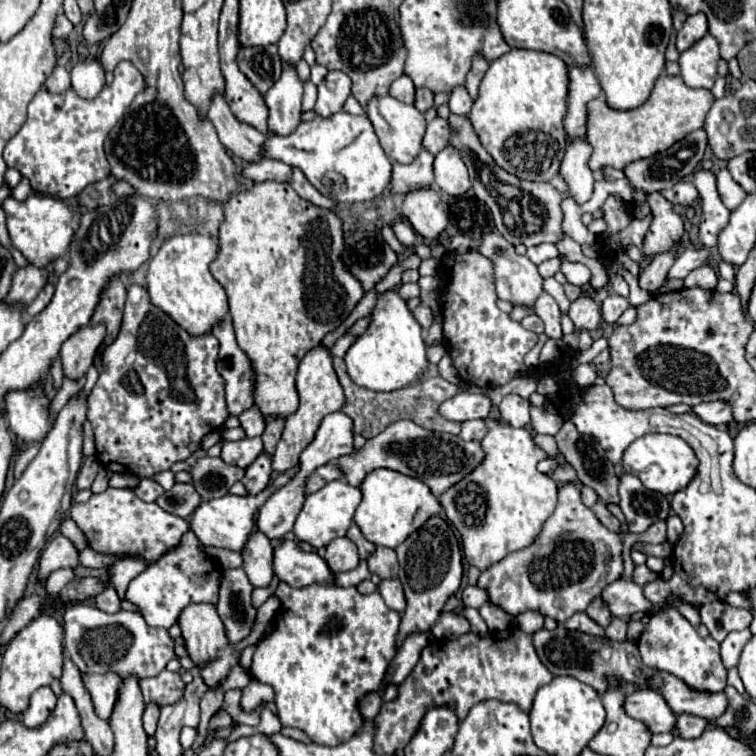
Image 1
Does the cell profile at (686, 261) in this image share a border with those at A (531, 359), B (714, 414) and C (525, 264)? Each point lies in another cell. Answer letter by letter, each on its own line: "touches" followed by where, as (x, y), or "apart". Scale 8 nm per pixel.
A: apart
B: apart
C: apart

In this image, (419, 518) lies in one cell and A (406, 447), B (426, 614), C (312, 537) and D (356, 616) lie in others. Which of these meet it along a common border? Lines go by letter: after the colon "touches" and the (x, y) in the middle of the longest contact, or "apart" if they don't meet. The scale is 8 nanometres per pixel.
A: touches (401, 473)
B: touches (416, 531)
C: touches (358, 504)
D: apart

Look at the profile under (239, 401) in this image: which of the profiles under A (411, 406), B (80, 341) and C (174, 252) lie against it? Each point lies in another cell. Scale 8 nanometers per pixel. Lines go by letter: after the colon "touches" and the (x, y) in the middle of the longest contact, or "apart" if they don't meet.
A: apart
B: apart
C: touches (218, 323)

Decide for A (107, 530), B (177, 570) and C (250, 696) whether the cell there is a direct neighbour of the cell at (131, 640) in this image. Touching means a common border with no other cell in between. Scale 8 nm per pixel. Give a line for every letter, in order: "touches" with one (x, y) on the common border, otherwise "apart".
A: apart
B: touches (150, 625)
C: apart

